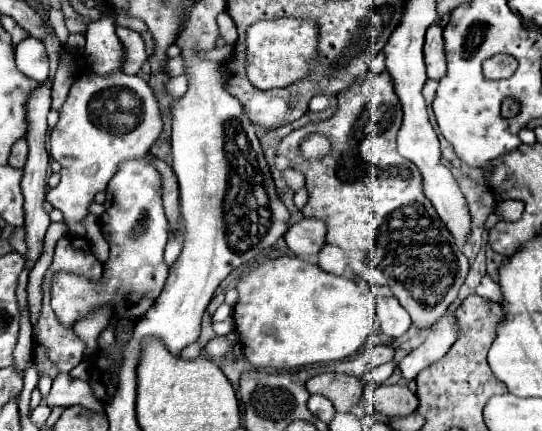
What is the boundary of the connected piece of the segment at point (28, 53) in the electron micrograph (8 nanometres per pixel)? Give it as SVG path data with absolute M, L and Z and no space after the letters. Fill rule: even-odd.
M32 36L24 38L16 44L16 66L26 76L46 82L48 78L48 54L40 40L34 40Z

